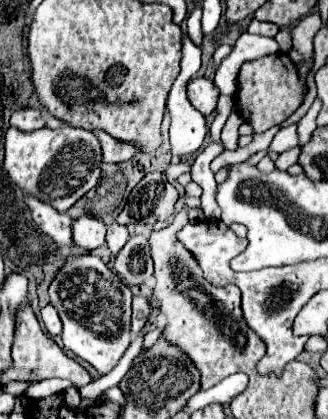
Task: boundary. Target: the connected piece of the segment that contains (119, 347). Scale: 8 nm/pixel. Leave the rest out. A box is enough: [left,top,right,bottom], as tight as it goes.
[49,254,131,374]

